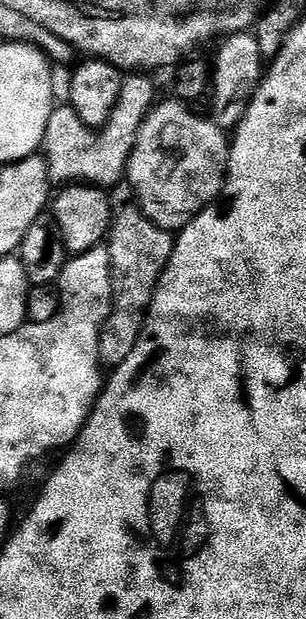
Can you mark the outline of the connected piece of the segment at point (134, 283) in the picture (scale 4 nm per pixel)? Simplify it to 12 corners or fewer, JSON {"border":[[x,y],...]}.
{"border":[[139,207],[115,213],[106,247],[112,309],[101,365],[138,342],[174,236]]}

